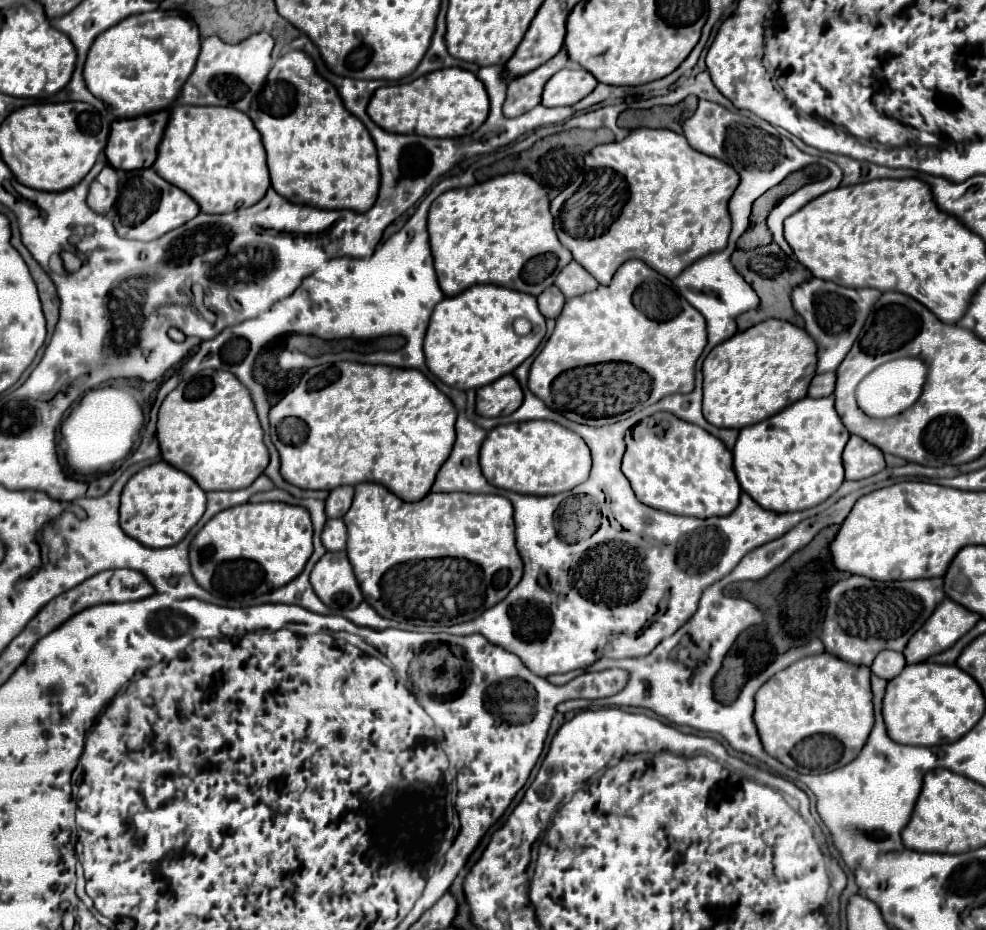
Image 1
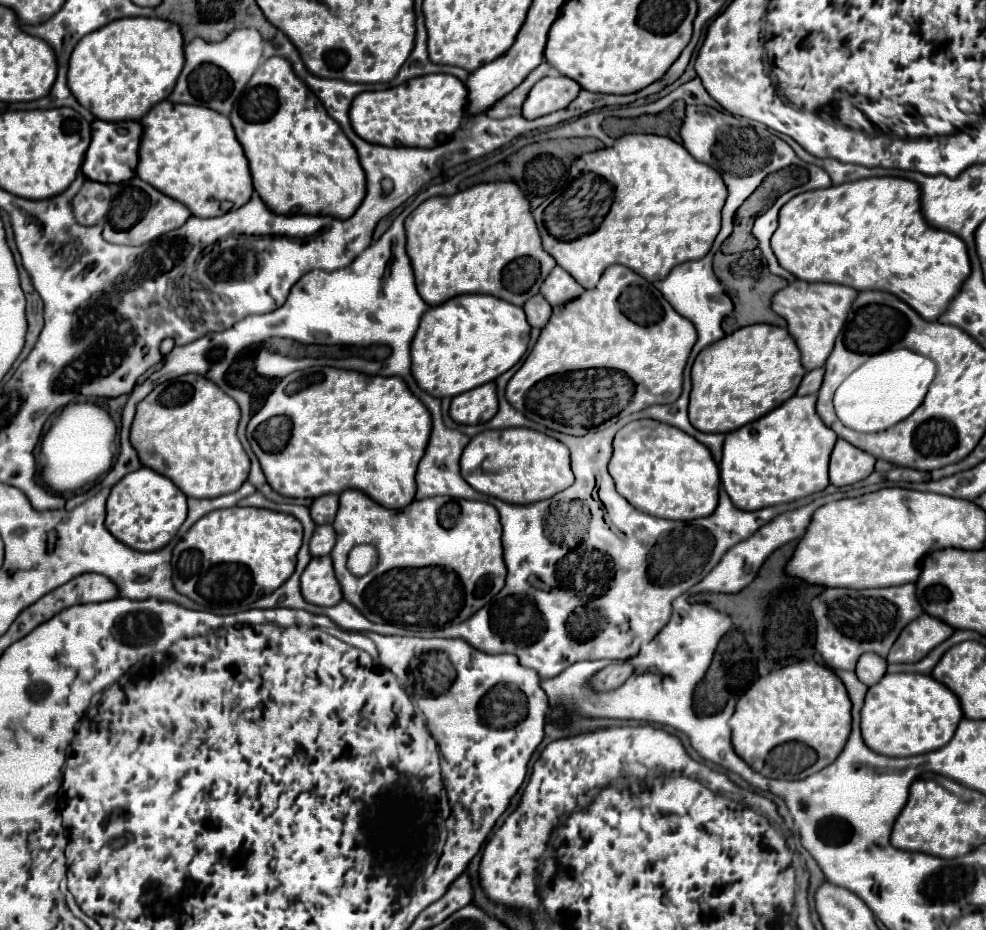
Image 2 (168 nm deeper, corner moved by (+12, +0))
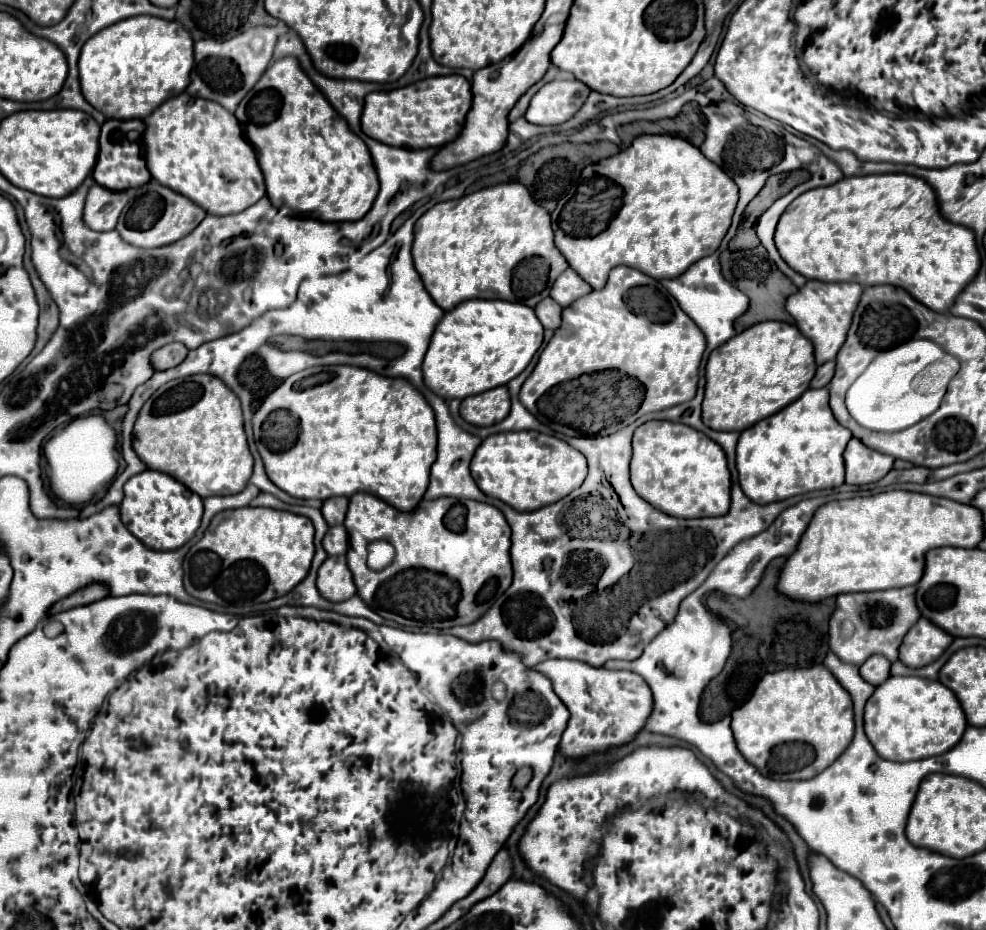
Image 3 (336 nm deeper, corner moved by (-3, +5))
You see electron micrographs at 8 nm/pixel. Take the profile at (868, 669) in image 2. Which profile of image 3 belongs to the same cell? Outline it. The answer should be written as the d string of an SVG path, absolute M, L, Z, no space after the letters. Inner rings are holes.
M873 655L873 657L869 657L861 667L859 667L859 673L861 673L861 677L867 681L867 683L871 683L871 685L881 685L883 681L887 681L887 677L889 677L889 667L891 667L891 663L885 659L885 657L881 657L881 655Z

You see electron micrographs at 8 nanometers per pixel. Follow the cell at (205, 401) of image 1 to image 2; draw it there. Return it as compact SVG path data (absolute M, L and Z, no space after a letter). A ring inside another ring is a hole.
M186 374L158 384L138 404L136 418L132 422L130 440L142 464L170 478L180 490L184 490L186 496L214 498L214 496L236 492L248 478L250 458L236 436L238 422L240 422L240 406L236 400L224 394L224 390L220 390L220 386L216 386L212 380L198 374Z

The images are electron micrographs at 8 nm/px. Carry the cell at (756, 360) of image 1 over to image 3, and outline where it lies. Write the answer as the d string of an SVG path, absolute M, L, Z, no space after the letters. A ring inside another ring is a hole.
M781 321L757 323L709 355L703 423L719 431L743 431L799 399L809 389L815 369L813 345L795 325Z

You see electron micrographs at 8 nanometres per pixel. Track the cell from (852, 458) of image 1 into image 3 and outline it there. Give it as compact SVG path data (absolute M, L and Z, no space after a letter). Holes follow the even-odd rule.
M851 439L845 449L845 483L867 485L885 477L893 467L893 457L865 447L859 439Z

